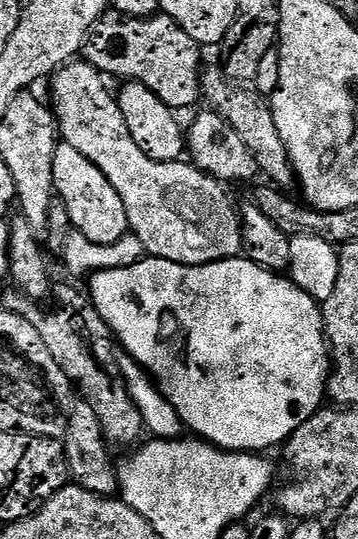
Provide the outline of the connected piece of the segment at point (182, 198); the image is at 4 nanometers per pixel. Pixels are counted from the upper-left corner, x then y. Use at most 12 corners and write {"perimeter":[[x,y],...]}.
{"perimeter":[[53,74],[61,140],[116,187],[149,256],[243,252],[229,188],[144,155],[107,74]]}

